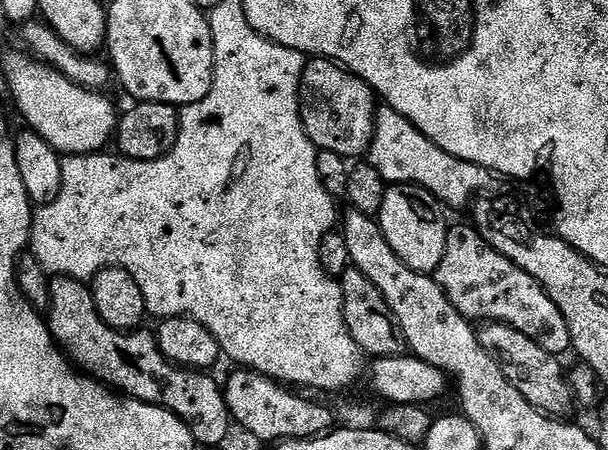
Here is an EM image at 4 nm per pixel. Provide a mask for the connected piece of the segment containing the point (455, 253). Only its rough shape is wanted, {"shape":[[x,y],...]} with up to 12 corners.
{"shape":[[453,223],[434,279],[470,322],[572,347],[566,318],[471,223]]}

